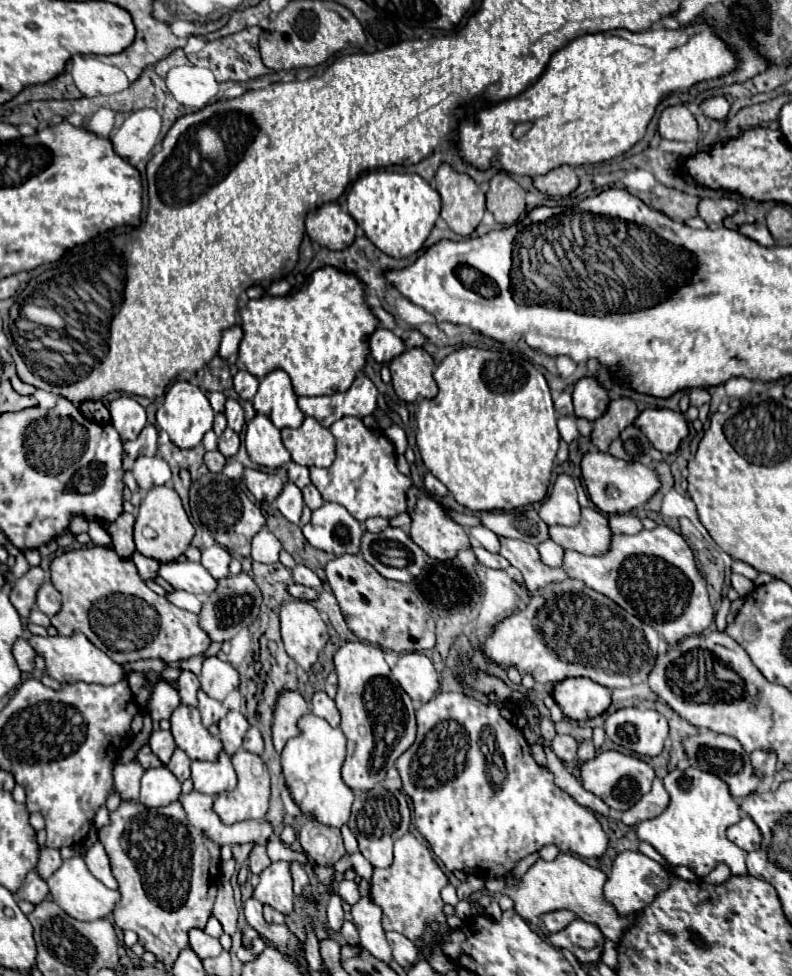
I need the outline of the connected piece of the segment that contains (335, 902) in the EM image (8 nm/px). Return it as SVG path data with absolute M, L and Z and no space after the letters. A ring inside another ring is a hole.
M331 895L329 903L327 903L327 923L331 925L333 931L339 931L341 925L345 923L343 909L341 909L341 897L339 895Z

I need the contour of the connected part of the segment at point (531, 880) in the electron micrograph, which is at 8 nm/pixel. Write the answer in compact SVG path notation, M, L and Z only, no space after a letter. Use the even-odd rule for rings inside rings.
M559 853L553 861L543 861L539 859L521 879L519 885L515 887L505 887L505 879L487 879L485 887L491 893L505 893L515 901L515 911L527 919L529 923L537 925L537 917L549 911L557 909L569 909L573 911L579 919L597 925L599 931L609 939L609 941L619 941L621 933L637 923L635 915L621 915L603 895L603 885L607 876L601 869L591 867L583 863L579 857L571 853Z

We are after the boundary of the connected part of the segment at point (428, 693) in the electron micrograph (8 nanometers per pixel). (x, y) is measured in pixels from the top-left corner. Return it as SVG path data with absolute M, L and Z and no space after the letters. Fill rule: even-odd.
M403 653L391 673L415 703L427 703L437 693L437 671L423 653Z

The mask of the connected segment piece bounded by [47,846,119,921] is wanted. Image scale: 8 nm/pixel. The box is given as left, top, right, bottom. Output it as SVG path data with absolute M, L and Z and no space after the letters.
M63 847L60 849L63 865L47 879L49 891L53 895L53 901L73 919L77 921L95 921L95 919L103 919L107 915L111 915L117 899L119 899L119 891L113 891L109 887L105 887L99 879L95 879L91 875L91 871L87 869L83 859L69 859L79 853L77 847Z

